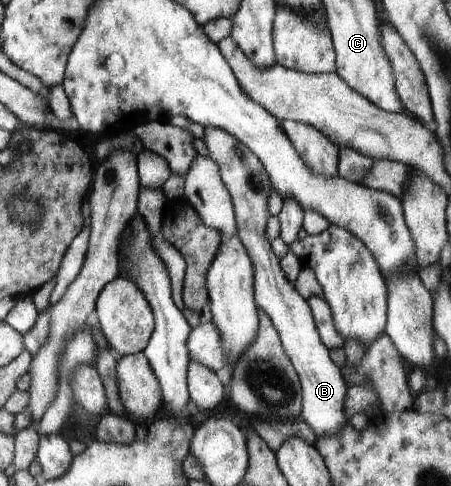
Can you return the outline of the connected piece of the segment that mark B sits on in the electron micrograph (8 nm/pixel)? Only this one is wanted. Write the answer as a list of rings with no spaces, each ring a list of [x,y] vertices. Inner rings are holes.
[[[207,126],[204,143],[231,195],[237,219],[237,236],[253,263],[255,302],[269,315],[278,332],[283,350],[298,374],[302,386],[300,415],[315,432],[316,438],[327,434],[337,436],[345,422],[348,422],[345,418],[348,386],[340,368],[329,357],[330,350],[321,342],[309,304],[295,290],[294,284],[285,278],[279,258],[273,254],[271,242],[267,240],[267,218],[271,218],[268,197],[272,189],[269,175],[259,157],[225,130]]]

